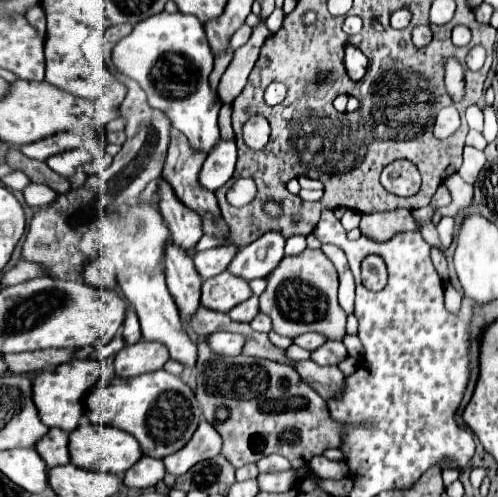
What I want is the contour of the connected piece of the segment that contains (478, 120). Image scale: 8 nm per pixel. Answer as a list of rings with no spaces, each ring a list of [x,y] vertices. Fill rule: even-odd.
[[[470,106],[470,108],[466,110],[466,122],[468,122],[468,126],[474,128],[474,130],[480,130],[480,128],[482,128],[482,112],[480,112],[478,106]]]

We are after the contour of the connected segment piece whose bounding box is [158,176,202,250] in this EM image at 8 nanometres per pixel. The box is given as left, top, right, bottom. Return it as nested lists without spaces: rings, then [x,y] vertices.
[[[162,176],[158,180],[158,210],[168,224],[172,240],[182,248],[192,250],[192,246],[202,238],[200,216],[190,208],[184,208],[184,204],[172,196],[172,186]]]

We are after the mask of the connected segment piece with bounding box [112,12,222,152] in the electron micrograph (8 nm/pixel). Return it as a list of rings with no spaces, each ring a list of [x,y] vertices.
[[[160,12],[138,22],[134,30],[112,48],[112,62],[120,74],[140,84],[148,96],[148,104],[162,110],[170,126],[180,130],[190,140],[192,148],[208,152],[218,142],[218,110],[222,104],[210,86],[214,54],[196,16]]]

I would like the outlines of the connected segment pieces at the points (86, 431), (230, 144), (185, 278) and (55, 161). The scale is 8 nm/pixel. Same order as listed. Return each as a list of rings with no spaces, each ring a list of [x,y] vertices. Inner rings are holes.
[[[84,420],[72,434],[70,434],[70,462],[88,468],[88,470],[102,470],[122,476],[128,468],[132,468],[142,458],[140,444],[128,434],[114,426],[100,426],[92,424],[90,420]]]
[[[220,139],[208,154],[200,170],[200,184],[214,192],[224,186],[235,171],[236,144],[234,141]]]
[[[172,240],[168,242],[168,248],[164,248],[164,272],[168,288],[178,304],[182,322],[186,324],[200,306],[202,278],[194,268],[192,256],[188,256],[188,252],[180,252]]]
[[[76,148],[76,150],[68,150],[68,152],[60,152],[60,154],[56,154],[56,156],[50,156],[50,158],[46,160],[46,164],[48,164],[54,172],[70,178],[70,176],[76,172],[76,168],[82,166],[82,164],[86,164],[90,158],[92,158],[90,152],[86,152],[84,148]]]

